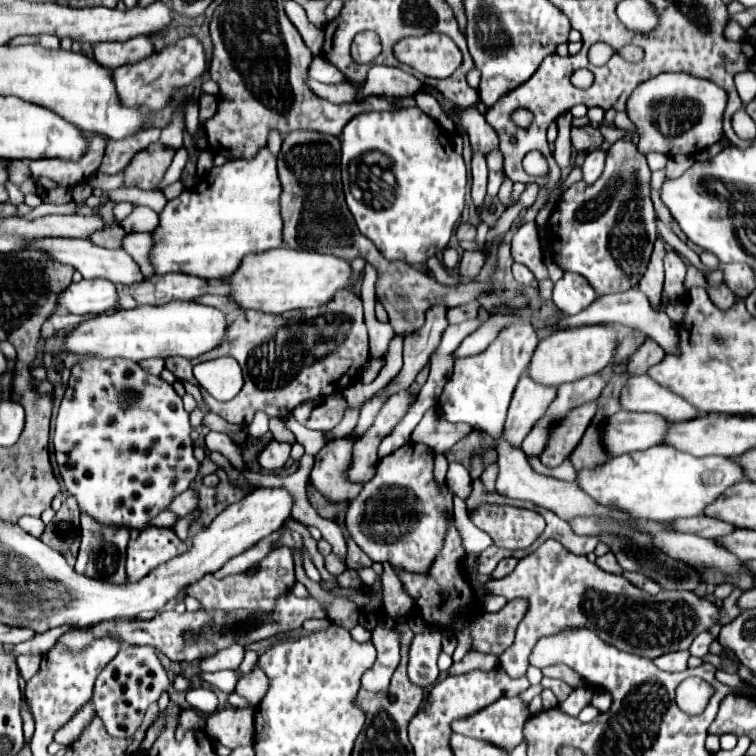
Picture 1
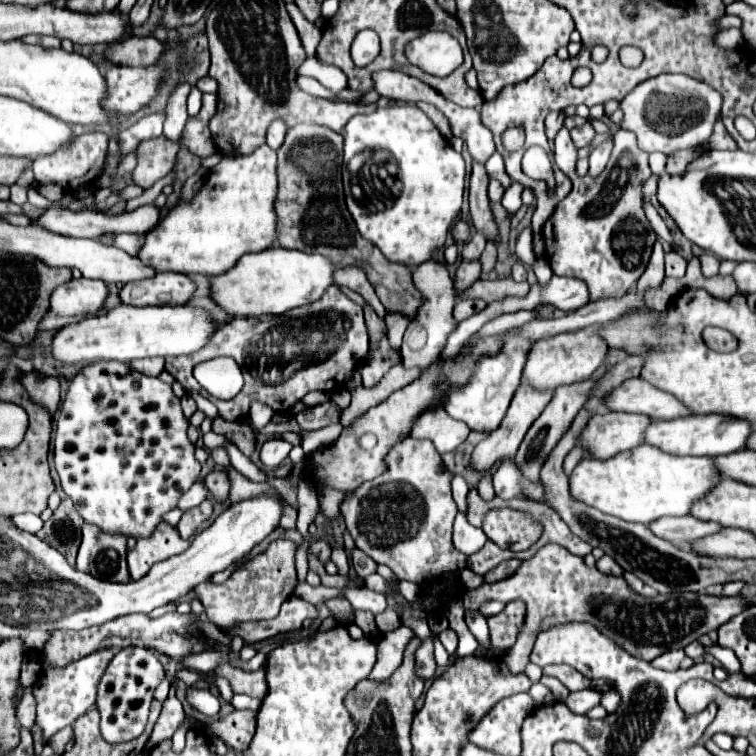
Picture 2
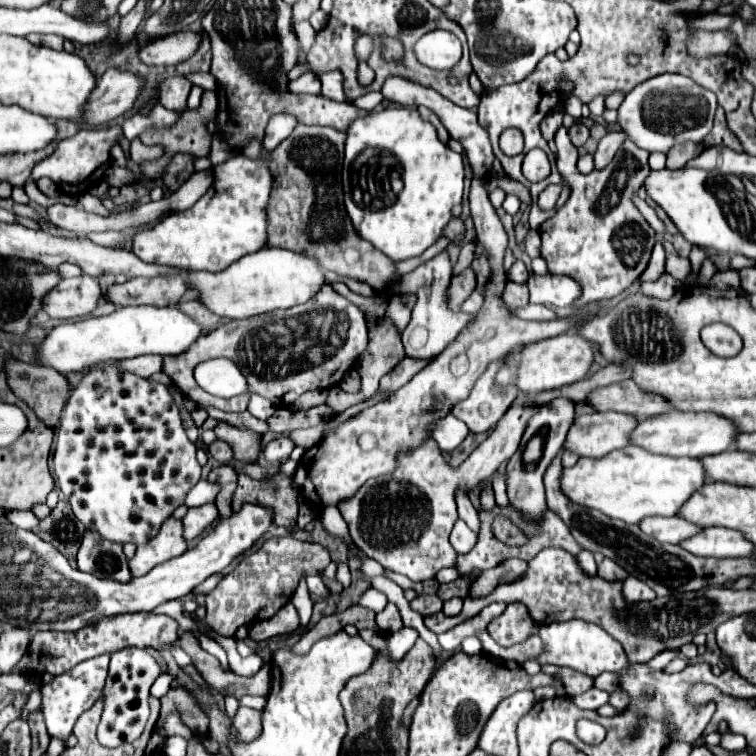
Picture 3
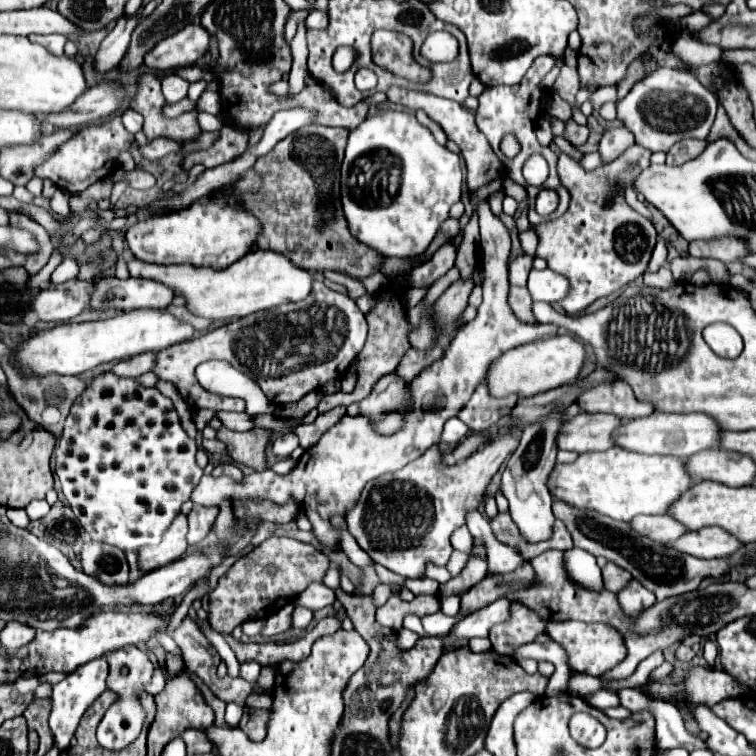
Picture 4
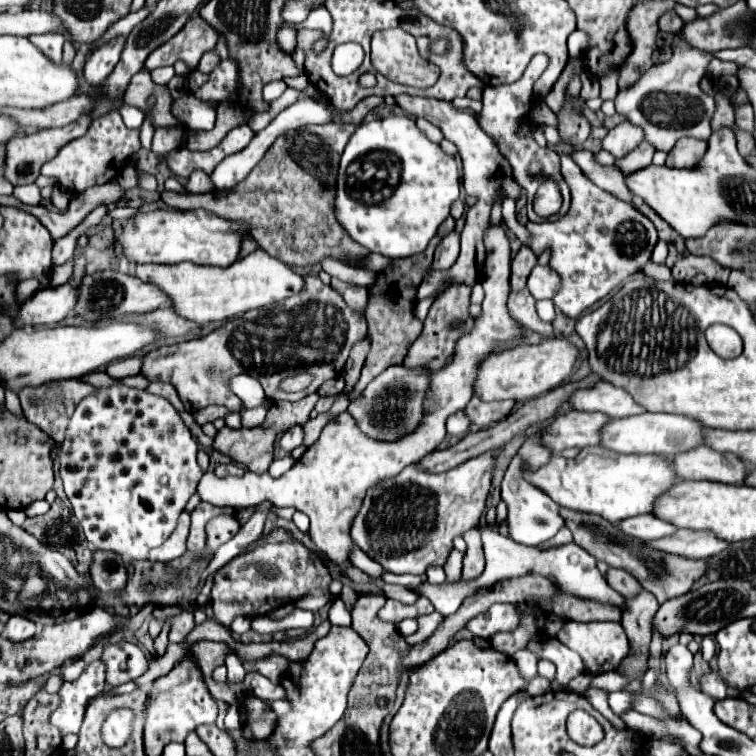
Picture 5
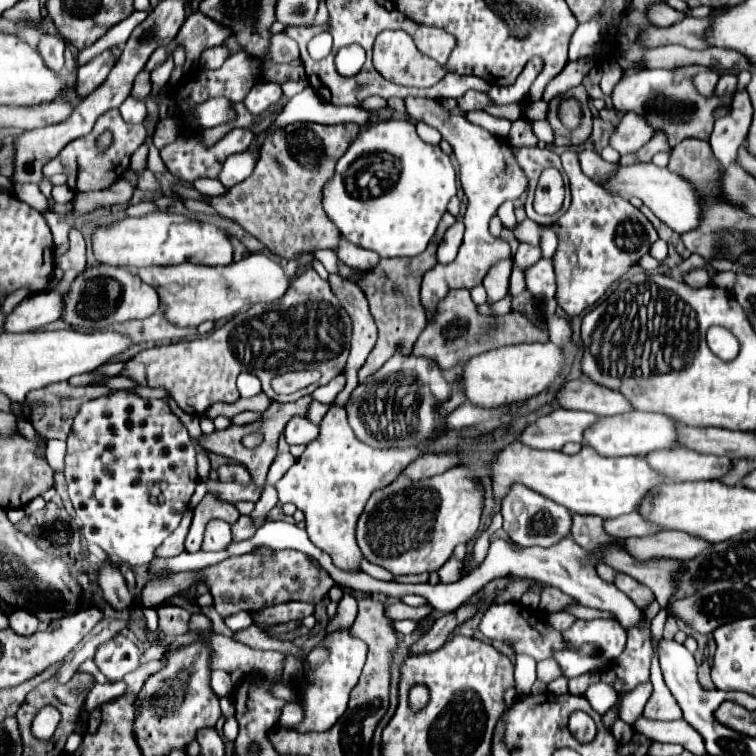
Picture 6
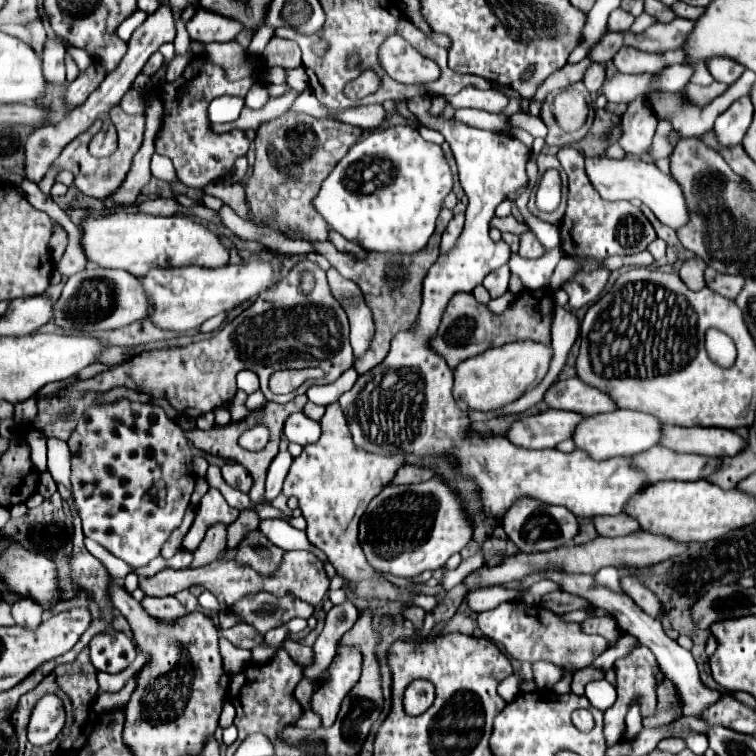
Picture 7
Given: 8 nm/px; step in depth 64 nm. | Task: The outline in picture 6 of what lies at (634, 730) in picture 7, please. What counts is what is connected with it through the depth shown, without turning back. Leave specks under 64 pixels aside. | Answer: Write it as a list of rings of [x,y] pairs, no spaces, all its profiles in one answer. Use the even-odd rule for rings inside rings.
[[[650,680],[644,682],[644,684],[640,684],[640,686],[636,686],[634,690],[626,692],[624,696],[618,694],[618,700],[620,700],[620,704],[616,702],[616,706],[618,706],[618,718],[624,720],[626,724],[632,724],[642,714],[644,704],[648,702],[650,694],[652,694],[652,682]]]

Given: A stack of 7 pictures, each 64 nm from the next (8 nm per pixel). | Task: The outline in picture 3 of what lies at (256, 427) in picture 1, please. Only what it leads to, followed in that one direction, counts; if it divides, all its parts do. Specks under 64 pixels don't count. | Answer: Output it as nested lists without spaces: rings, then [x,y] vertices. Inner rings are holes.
[[[252,396],[250,398],[250,414],[254,418],[266,420],[266,418],[270,418],[274,414],[274,410],[276,408],[272,406],[272,402],[266,402],[266,398],[262,398],[262,396]]]

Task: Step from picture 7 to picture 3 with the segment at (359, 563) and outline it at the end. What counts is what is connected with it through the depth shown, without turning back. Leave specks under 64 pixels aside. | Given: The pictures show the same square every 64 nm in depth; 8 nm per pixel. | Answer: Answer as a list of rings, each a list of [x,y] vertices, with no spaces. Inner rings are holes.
[[[472,178],[472,186],[470,186],[470,212],[476,228],[476,238],[482,242],[484,252],[490,256],[492,262],[492,276],[490,282],[486,284],[484,306],[478,312],[478,320],[470,328],[464,328],[458,334],[458,338],[434,362],[428,362],[426,368],[418,372],[406,386],[402,386],[390,398],[378,402],[376,406],[362,410],[354,418],[340,422],[320,442],[320,446],[316,444],[314,448],[308,448],[304,452],[298,470],[294,474],[294,482],[304,492],[304,496],[310,498],[320,508],[326,504],[338,504],[342,498],[354,496],[354,492],[370,478],[390,474],[390,470],[394,470],[394,456],[400,450],[418,446],[420,440],[428,438],[424,428],[450,414],[450,406],[454,406],[458,398],[466,398],[466,394],[470,394],[470,386],[474,386],[482,370],[486,370],[488,362],[502,358],[514,346],[524,346],[544,338],[552,338],[568,332],[570,328],[576,330],[580,324],[584,324],[584,320],[606,314],[606,310],[602,308],[576,310],[572,316],[560,320],[524,322],[510,316],[510,312],[502,308],[500,296],[506,284],[502,258],[504,258],[508,238],[494,206],[488,200],[488,190],[484,182],[486,182],[484,178]],[[200,480],[186,496],[186,506],[192,508],[192,506],[202,506],[206,502],[214,502],[214,496],[218,492],[218,484],[210,484],[206,480]]]

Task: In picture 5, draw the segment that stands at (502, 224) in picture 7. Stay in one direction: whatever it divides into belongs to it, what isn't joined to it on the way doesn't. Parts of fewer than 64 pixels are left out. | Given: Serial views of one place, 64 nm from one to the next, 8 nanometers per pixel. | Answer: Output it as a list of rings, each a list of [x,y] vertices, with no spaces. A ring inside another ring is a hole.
[[[570,155],[560,156],[560,166],[561,174],[572,192],[568,214],[550,224],[528,222],[526,228],[532,234],[530,248],[534,254],[540,256],[544,250],[550,250],[550,268],[562,276],[562,290],[554,296],[554,304],[566,316],[578,318],[594,302],[644,268],[658,236],[654,224],[644,214],[636,212],[636,208],[622,202],[614,194],[598,188],[584,176],[582,168]]]

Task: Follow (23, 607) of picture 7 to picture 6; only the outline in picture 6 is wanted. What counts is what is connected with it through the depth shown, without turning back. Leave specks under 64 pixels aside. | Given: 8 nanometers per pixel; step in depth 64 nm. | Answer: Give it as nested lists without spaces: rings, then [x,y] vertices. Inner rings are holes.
[[[14,610],[10,616],[10,630],[20,636],[30,636],[38,630],[38,618],[26,610]]]

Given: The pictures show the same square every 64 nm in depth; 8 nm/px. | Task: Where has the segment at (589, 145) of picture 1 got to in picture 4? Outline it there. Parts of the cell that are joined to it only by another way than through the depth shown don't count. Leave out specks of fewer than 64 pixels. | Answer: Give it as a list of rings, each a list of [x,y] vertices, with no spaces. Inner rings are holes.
[[[570,120],[570,122],[566,122],[566,134],[564,136],[572,146],[578,148],[588,140],[588,126],[580,126],[574,120]]]

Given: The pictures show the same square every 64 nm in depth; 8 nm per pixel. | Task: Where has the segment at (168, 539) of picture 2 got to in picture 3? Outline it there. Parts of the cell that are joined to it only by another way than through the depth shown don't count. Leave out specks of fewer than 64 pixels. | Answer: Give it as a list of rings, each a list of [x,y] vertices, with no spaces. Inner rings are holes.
[[[168,518],[160,532],[146,544],[136,548],[136,554],[128,560],[132,576],[142,576],[146,570],[152,570],[158,562],[166,562],[176,558],[188,548],[188,542],[182,538],[182,522],[176,518]]]

